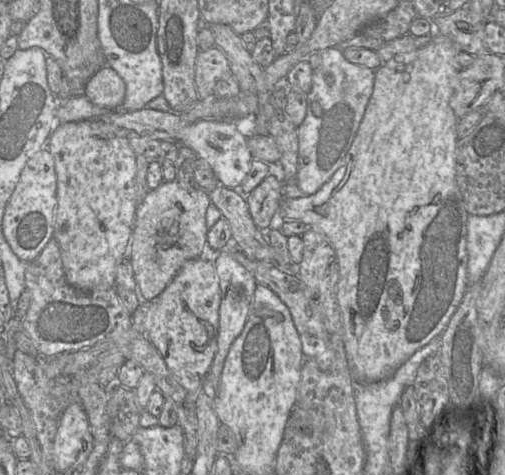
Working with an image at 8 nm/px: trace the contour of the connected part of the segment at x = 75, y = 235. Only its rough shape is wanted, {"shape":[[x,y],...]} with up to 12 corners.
{"shape":[[99,119],[57,123],[53,237],[66,279],[114,288],[136,154]]}

